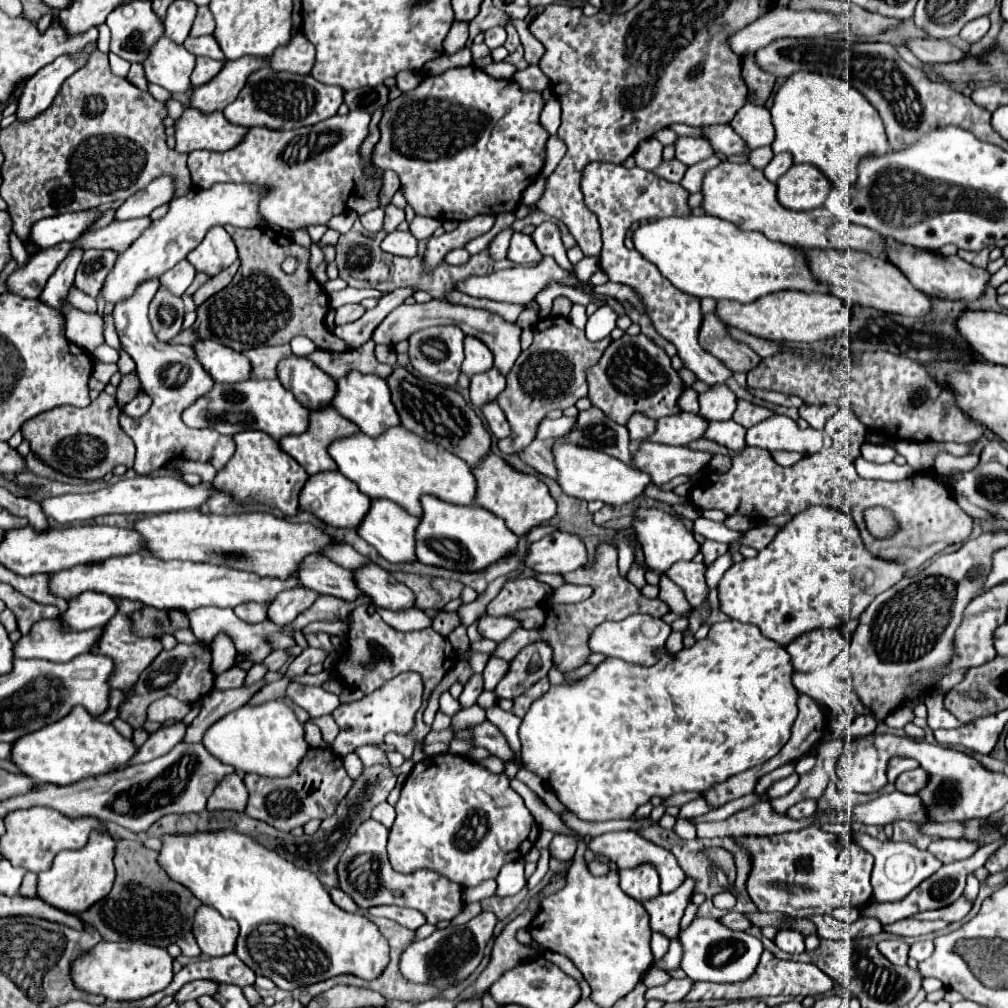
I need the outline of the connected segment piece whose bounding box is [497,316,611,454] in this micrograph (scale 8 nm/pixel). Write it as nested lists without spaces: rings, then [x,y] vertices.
[[[547,316],[537,322],[533,344],[519,354],[515,366],[507,374],[507,386],[503,394],[499,394],[497,402],[507,416],[511,426],[511,436],[499,440],[499,448],[503,454],[515,454],[535,440],[535,430],[539,422],[551,410],[565,410],[573,406],[579,398],[587,396],[587,370],[595,366],[609,346],[611,336],[589,342],[585,338],[585,330],[575,328],[567,318]]]

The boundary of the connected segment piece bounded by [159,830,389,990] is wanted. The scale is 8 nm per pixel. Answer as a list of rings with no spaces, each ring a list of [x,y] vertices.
[[[219,830],[219,834],[163,834],[161,838],[163,846],[159,850],[159,866],[163,866],[163,870],[167,870],[167,874],[171,874],[171,878],[175,878],[175,882],[179,882],[181,886],[187,886],[187,890],[191,890],[203,904],[207,906],[213,906],[215,910],[221,912],[223,918],[233,918],[237,920],[241,932],[239,932],[239,938],[237,938],[237,946],[235,946],[235,954],[257,974],[257,976],[265,976],[265,978],[271,978],[277,988],[283,988],[283,990],[295,990],[295,988],[301,988],[301,986],[307,986],[307,984],[315,984],[315,982],[321,982],[321,980],[327,980],[327,978],[333,978],[333,976],[339,976],[339,974],[355,974],[359,978],[365,978],[365,980],[373,980],[377,978],[383,968],[387,966],[389,962],[389,944],[387,940],[381,936],[381,932],[377,930],[377,926],[373,922],[369,922],[367,918],[363,918],[359,912],[351,914],[351,912],[345,912],[341,910],[339,906],[333,904],[333,900],[329,898],[329,892],[325,890],[325,886],[319,882],[319,878],[307,870],[301,870],[297,868],[295,864],[291,864],[289,860],[285,860],[283,856],[279,856],[277,852],[265,848],[263,844],[255,842],[251,836],[243,834],[243,832],[237,832],[237,830]]]

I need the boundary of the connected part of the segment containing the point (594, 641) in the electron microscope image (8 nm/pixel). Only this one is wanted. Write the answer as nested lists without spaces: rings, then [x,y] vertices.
[[[633,614],[621,622],[603,622],[599,624],[593,634],[589,636],[589,648],[591,652],[599,652],[603,656],[611,656],[611,658],[619,658],[625,662],[639,662],[643,666],[651,666],[655,664],[655,656],[653,652],[657,648],[665,646],[667,636],[671,634],[671,626],[665,624],[661,618],[653,618],[647,614]]]

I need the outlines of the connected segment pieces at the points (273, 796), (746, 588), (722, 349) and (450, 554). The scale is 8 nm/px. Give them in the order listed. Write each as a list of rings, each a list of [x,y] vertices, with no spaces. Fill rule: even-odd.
[[[311,748],[301,760],[299,770],[287,778],[265,778],[259,774],[245,774],[243,782],[249,792],[245,814],[255,820],[267,822],[269,826],[281,832],[291,832],[293,828],[305,826],[313,818],[329,818],[353,784],[353,780],[343,768],[341,758],[333,750],[325,748]]]
[[[809,506],[809,510],[795,514],[785,526],[781,526],[771,544],[765,546],[755,558],[741,560],[723,574],[719,582],[719,600],[721,610],[733,620],[757,624],[763,636],[787,646],[803,632],[815,628],[839,628],[847,618],[859,618],[869,602],[897,584],[903,574],[905,568],[899,562],[875,558],[865,550],[851,516],[841,514],[841,510],[831,510],[831,506]],[[807,540],[813,540],[813,546],[809,546]]]
[[[715,314],[703,316],[699,342],[707,352],[715,354],[715,358],[719,358],[731,372],[751,372],[761,362],[761,358],[749,346],[729,338],[725,324]]]
[[[423,496],[421,504],[423,518],[417,528],[419,562],[457,572],[481,572],[517,552],[519,538],[507,528],[503,518],[483,510],[481,506],[455,506],[431,496]]]

